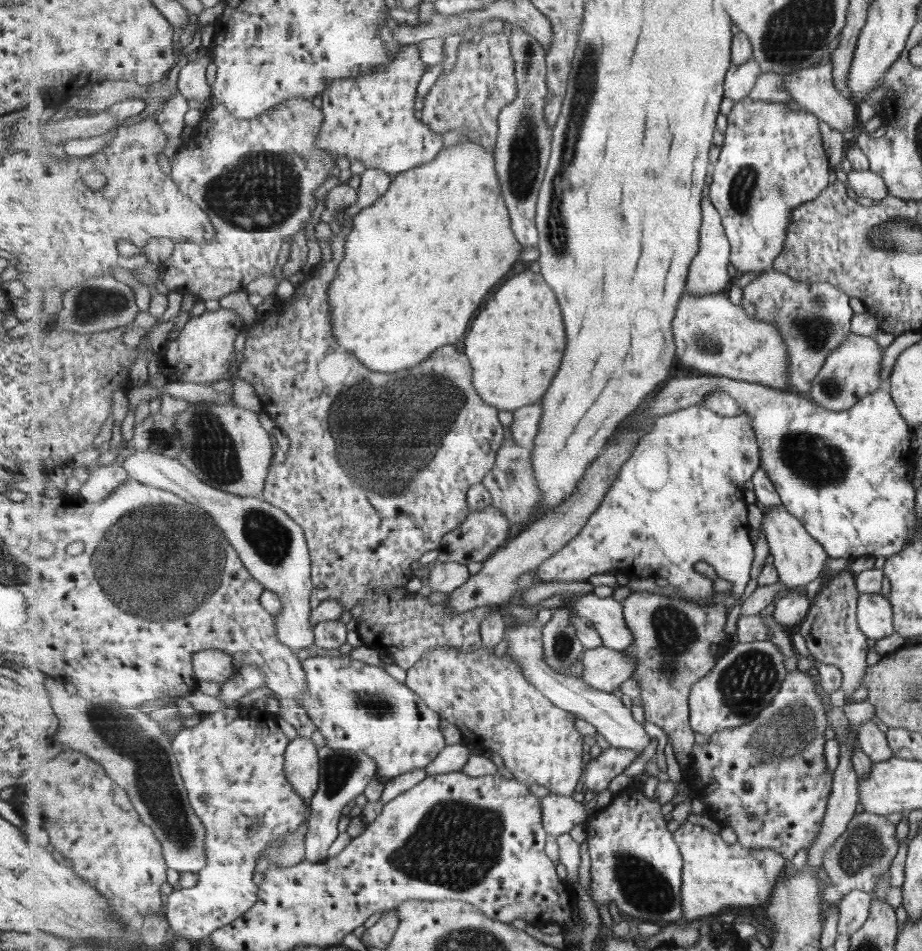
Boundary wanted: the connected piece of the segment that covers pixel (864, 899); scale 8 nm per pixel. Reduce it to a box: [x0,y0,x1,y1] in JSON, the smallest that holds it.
[837,889,872,935]

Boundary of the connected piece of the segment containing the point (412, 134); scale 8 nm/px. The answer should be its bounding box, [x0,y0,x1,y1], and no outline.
[317,44,444,176]

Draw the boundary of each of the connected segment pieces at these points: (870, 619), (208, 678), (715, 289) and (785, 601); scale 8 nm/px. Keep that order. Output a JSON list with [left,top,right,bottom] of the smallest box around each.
[[858,594,892,640],[193,649,237,683],[686,196,733,295],[770,588,813,631]]

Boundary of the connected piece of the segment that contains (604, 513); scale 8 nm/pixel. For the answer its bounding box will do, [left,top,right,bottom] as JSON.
[535,404,761,606]

